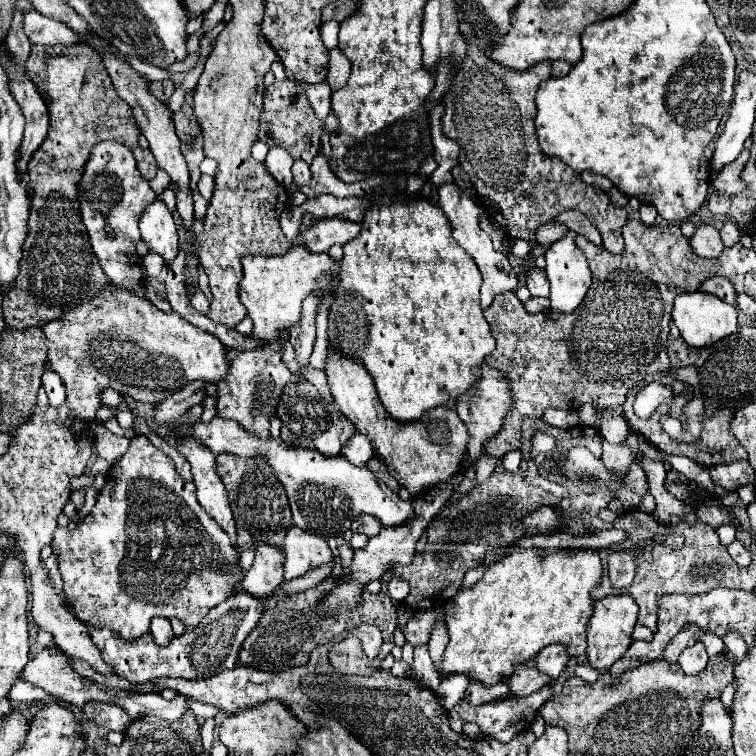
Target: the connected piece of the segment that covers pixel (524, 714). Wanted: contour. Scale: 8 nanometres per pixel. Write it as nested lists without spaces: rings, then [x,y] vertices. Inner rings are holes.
[[[544,686],[542,690],[526,698],[508,696],[504,700],[480,704],[480,706],[470,706],[468,700],[462,700],[456,712],[464,722],[476,722],[482,734],[494,736],[500,742],[508,742],[518,732],[524,732],[530,728],[534,714],[550,698],[550,690],[552,690],[550,686]]]

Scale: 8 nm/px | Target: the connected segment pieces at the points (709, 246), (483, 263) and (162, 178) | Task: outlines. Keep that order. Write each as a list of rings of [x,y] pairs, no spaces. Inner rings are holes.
[[[712,224],[698,226],[696,234],[690,240],[692,250],[702,258],[718,258],[724,250],[724,244],[720,240],[720,232]]]
[[[444,184],[438,194],[440,194],[438,204],[440,204],[440,208],[444,210],[444,214],[446,214],[448,220],[450,220],[454,240],[474,258],[474,262],[478,264],[478,268],[480,268],[480,272],[482,272],[482,296],[480,296],[480,300],[482,300],[482,308],[486,310],[486,308],[492,304],[492,300],[494,300],[496,294],[516,290],[516,286],[518,286],[518,276],[514,274],[514,270],[512,270],[512,266],[510,266],[510,262],[508,262],[508,256],[496,252],[496,250],[492,248],[490,236],[488,236],[484,230],[480,230],[480,226],[478,226],[480,204],[478,204],[478,200],[472,200],[470,196],[466,196],[456,184]]]
[[[158,169],[155,177],[150,180],[149,184],[157,197],[159,197],[161,193],[169,187],[170,182],[171,179],[168,174],[164,172],[164,170]]]

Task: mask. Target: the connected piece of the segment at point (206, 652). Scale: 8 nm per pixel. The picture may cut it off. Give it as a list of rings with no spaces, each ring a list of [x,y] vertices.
[[[240,590],[238,594],[214,606],[206,614],[206,618],[200,620],[198,626],[194,626],[194,630],[186,630],[182,636],[174,636],[174,640],[170,640],[170,644],[164,648],[156,646],[150,634],[140,636],[140,640],[128,642],[110,632],[108,628],[92,628],[90,624],[86,624],[86,628],[96,648],[100,648],[104,662],[112,666],[116,676],[132,684],[142,684],[160,676],[204,680],[204,676],[214,676],[216,672],[232,670],[236,666],[238,650],[246,640],[246,636],[250,634],[250,630],[256,626],[262,612],[264,612],[264,600],[256,600],[254,596],[248,596],[248,592]]]

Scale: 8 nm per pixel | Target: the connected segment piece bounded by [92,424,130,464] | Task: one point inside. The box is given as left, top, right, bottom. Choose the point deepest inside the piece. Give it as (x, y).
(110, 447)

